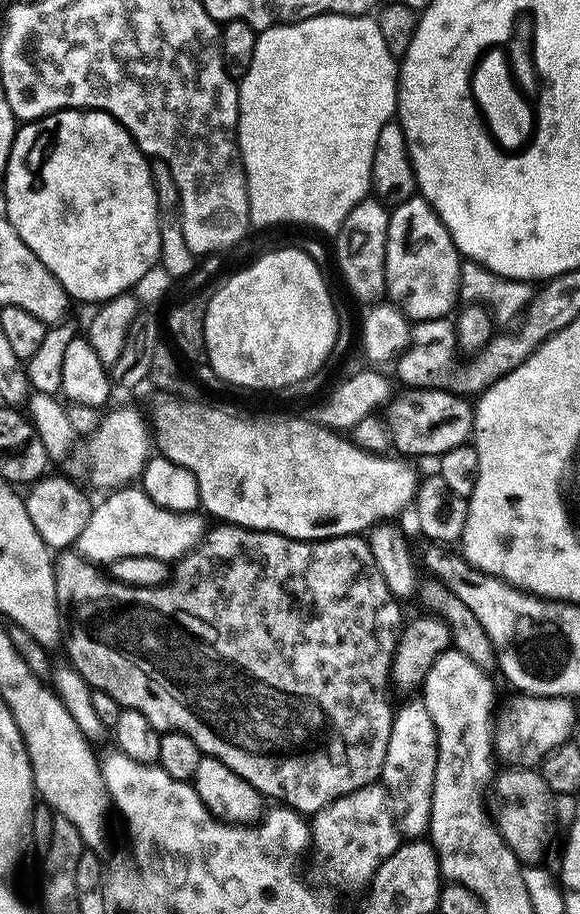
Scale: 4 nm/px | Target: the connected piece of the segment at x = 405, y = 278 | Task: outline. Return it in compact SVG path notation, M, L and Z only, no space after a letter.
M412 196L391 209L386 238L386 296L409 321L442 320L452 307L457 307L461 263L450 230L423 196Z

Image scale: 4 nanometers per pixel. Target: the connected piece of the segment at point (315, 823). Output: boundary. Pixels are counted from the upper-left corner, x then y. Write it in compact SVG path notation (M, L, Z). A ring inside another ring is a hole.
M380 782L367 784L362 790L354 790L330 802L311 817L310 827L312 829L311 845L314 847L314 852L316 848L317 858L324 860L325 866L336 875L337 882L348 892L354 891L355 888L367 889L372 883L378 866L386 862L386 858L390 858L390 854L394 854L394 850L398 850L402 842L397 813L394 811L387 788Z

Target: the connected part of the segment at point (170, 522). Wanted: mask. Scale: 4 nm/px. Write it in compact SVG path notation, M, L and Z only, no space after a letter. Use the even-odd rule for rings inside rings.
M125 486L109 491L108 496L101 504L97 503L90 514L90 522L86 522L86 527L82 529L82 534L78 534L74 550L85 560L91 560L97 566L110 566L118 558L158 558L175 562L181 560L188 552L193 552L200 539L206 531L205 517L199 511L195 512L171 512L158 502L154 502L143 488L139 486Z

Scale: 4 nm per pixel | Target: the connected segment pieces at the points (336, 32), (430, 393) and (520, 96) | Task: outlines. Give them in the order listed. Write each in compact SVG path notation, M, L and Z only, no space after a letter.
M322 14L293 24L275 24L273 28L257 31L254 42L254 58L246 74L238 80L238 126L236 145L240 147L240 160L244 163L243 175L248 183L248 219L253 225L268 228L271 224L309 224L320 232L335 234L346 214L358 206L372 192L372 163L378 133L396 116L397 57L386 50L386 38L378 30L378 22L371 15L347 16L346 14Z
M440 386L408 390L405 393L405 396L397 395L386 408L386 423L392 433L392 448L397 453L408 458L438 458L446 454L446 450L454 450L454 446L462 446L471 441L472 423L476 417L471 399Z
M498 46L489 48L480 57L472 71L471 92L497 147L511 152L523 149L534 131L535 115L531 103L529 100L527 102L527 97L513 79L509 55L505 49L502 51Z

